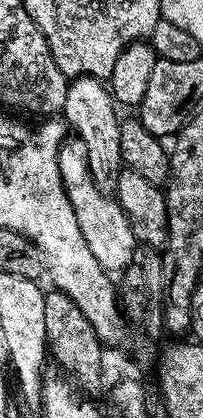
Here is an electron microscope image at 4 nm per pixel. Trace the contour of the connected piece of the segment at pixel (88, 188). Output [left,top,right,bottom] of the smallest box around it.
[59,136,137,275]

